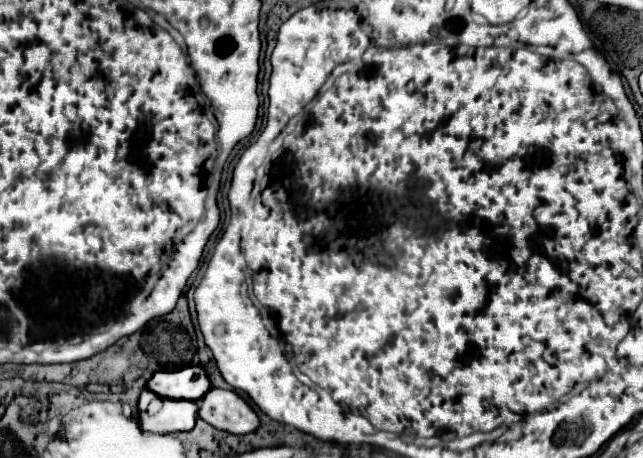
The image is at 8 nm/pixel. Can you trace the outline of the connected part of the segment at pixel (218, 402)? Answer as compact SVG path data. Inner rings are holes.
M210 390L200 400L200 418L230 434L250 434L260 426L258 414L232 390Z

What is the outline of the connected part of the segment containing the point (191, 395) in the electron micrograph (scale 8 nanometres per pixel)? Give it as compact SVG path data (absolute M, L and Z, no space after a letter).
M186 366L180 370L160 370L148 380L148 390L162 398L200 400L210 390L210 380L202 366Z

